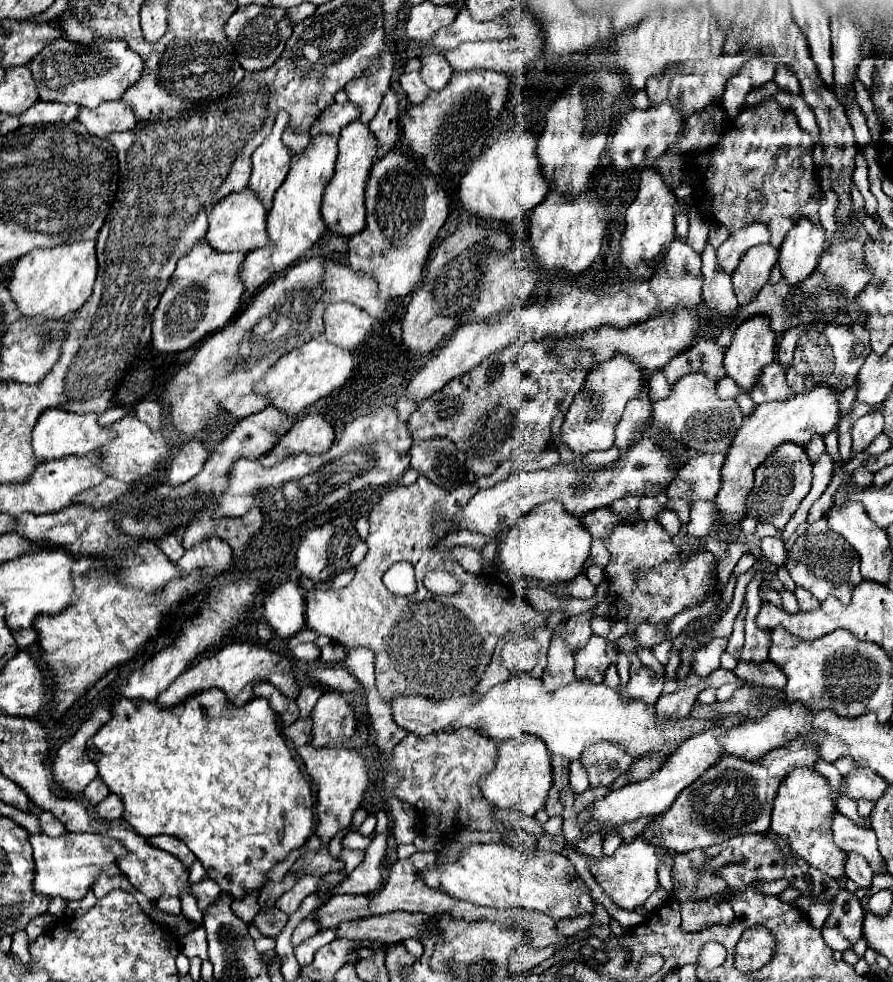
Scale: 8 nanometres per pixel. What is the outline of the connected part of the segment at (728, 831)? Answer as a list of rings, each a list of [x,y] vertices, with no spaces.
[[[805,737],[793,741],[787,747],[773,749],[761,761],[745,761],[741,757],[725,755],[721,763],[705,771],[701,779],[689,785],[689,789],[677,797],[669,811],[657,815],[641,835],[651,845],[661,845],[673,849],[675,853],[685,853],[697,847],[723,843],[737,833],[765,833],[769,829],[771,805],[781,779],[795,767],[813,767],[817,761],[821,761],[817,747]]]

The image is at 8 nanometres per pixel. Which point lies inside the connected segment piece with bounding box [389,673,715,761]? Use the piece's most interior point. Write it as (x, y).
(567, 720)

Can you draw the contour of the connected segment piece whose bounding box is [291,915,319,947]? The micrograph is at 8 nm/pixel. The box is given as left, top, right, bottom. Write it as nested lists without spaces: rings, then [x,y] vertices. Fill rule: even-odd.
[[[311,915],[311,917],[305,917],[305,919],[295,927],[295,931],[293,931],[293,937],[291,937],[293,947],[297,947],[301,941],[313,937],[317,931],[319,931],[319,927],[317,927],[317,923],[315,923],[315,917],[313,917],[313,915]]]

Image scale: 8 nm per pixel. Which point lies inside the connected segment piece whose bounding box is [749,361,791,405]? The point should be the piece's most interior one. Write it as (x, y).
(771, 386)

